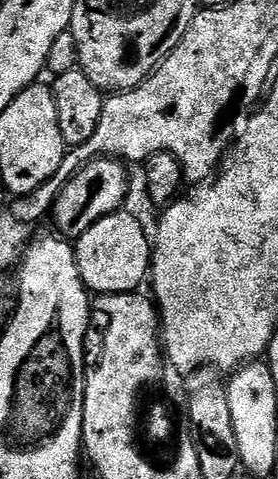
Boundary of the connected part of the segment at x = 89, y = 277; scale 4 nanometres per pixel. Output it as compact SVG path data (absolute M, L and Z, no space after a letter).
M119 210L110 216L100 218L83 236L77 237L74 253L82 280L87 289L94 294L109 294L111 292L138 292L142 283L147 283L152 255L152 240L148 228L141 224L132 213Z

